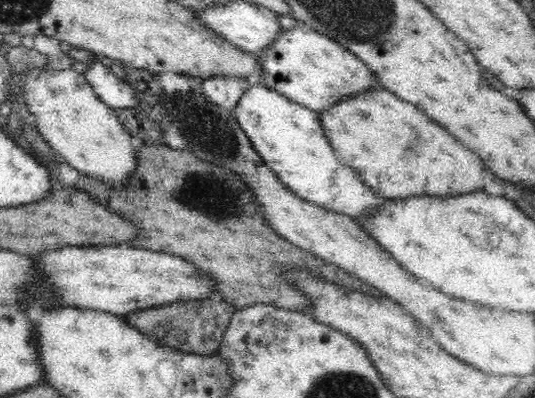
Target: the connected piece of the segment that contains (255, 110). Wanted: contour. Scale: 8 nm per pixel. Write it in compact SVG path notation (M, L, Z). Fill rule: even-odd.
M252 82L234 112L262 161L297 197L352 219L369 218L384 204L385 199L377 196L353 167L339 161L317 111L292 102L264 84Z

